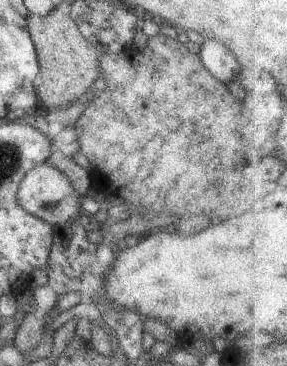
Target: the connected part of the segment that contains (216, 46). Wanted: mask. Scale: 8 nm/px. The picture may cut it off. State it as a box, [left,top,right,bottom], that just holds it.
[197,39,240,85]

